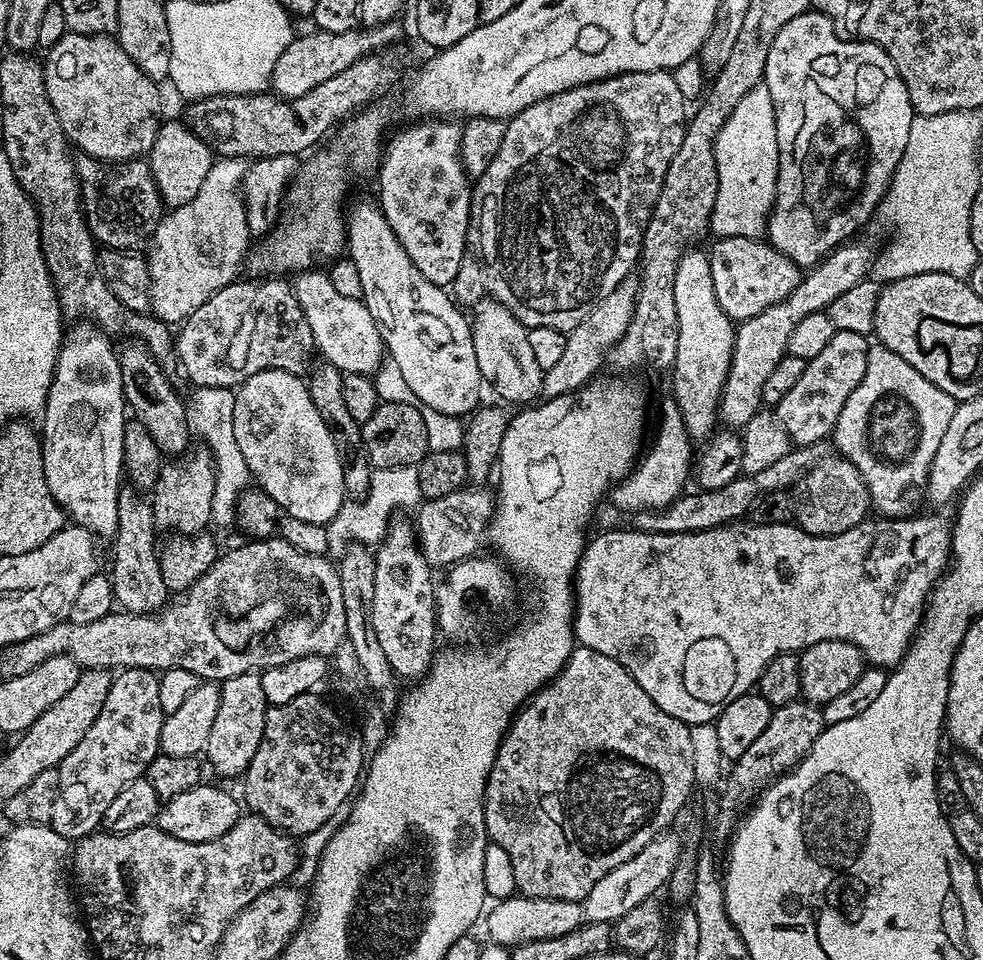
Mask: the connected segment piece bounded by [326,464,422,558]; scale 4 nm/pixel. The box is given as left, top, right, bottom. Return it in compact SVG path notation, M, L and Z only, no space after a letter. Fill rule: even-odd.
M416 465L375 469L362 495L359 498L345 499L336 517L326 525L328 552L333 557L339 558L347 550L349 544L379 545L380 541L384 539L384 535L388 533L388 525L399 513L396 511L399 508L413 507L412 509L415 509L421 500Z

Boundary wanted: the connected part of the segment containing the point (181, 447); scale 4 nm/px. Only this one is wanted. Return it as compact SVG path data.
M128 338L123 341L124 345L119 345L118 355L120 357L120 369L122 370L122 390L124 391L124 403L130 409L131 415L139 420L146 430L150 430L150 438L154 438L154 446L168 458L176 458L189 451L190 433L187 426L187 410L185 401L172 389L172 384L168 381L166 373L160 369L160 364L152 350L141 341L135 338Z

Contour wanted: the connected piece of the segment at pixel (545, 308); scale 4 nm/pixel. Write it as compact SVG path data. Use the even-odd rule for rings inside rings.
M665 70L663 72L623 72L621 76L611 76L605 80L595 80L589 84L582 86L574 86L565 92L559 92L553 96L542 98L542 102L534 102L534 106L526 106L526 110L522 110L514 117L511 117L506 124L506 138L502 138L502 146L498 150L498 154L494 154L494 158L490 162L490 166L486 166L486 170L480 176L475 177L474 187L472 189L472 221L468 223L468 253L464 265L458 270L455 280L450 285L450 292L453 297L461 305L469 304L475 306L481 300L487 298L489 300L496 300L502 306L506 306L506 310L510 310L510 314L514 314L514 318L518 322L522 322L524 327L541 328L542 326L550 326L554 330L562 333L569 333L574 326L578 326L578 322L585 320L589 314L594 310L594 306L598 302L602 302L602 298L606 298L616 288L621 287L625 283L624 280L628 275L633 275L634 269L637 267L640 259L640 243L644 241L644 228L648 224L648 220L652 217L652 211L656 205L656 200L660 196L662 190L662 182L666 178L666 170L670 166L670 162L674 158L674 154L678 154L678 146L682 146L682 138L684 137L684 129L686 127L686 112L684 116L684 106L686 100L678 90L677 83L674 82L671 71Z

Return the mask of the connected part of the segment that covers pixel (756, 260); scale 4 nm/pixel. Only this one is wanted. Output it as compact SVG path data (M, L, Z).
M725 236L708 252L716 304L733 322L743 322L782 302L800 285L801 269L777 248L760 238Z

